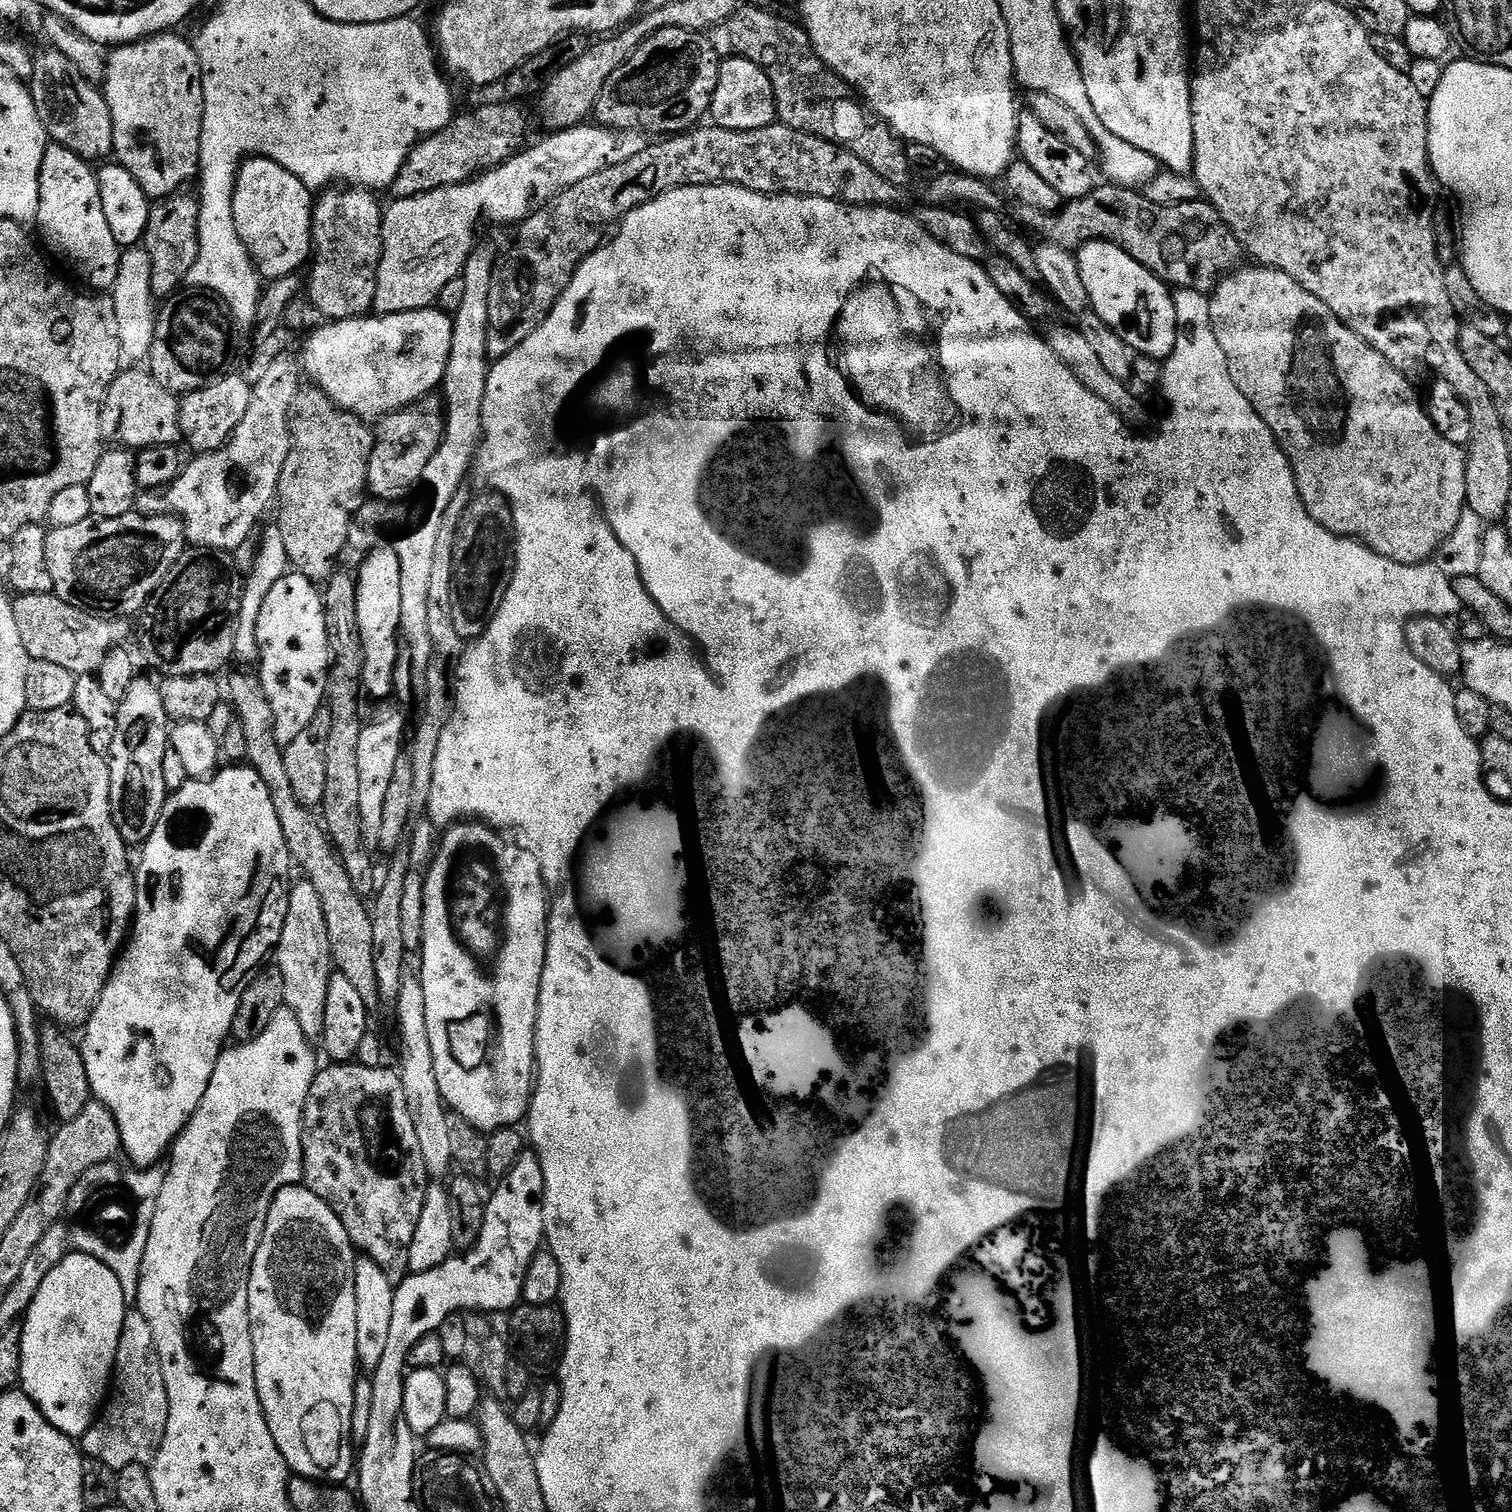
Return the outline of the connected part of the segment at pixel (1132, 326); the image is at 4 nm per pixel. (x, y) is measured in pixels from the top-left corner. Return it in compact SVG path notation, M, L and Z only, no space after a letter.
M1105 240L1086 242L1075 253L1075 259L1081 272L1082 283L1089 294L1091 311L1095 312L1133 353L1149 356L1161 362L1167 360L1176 345L1176 301L1169 285L1159 280L1150 270L1146 270L1146 266L1134 262L1134 258L1126 254L1126 250Z

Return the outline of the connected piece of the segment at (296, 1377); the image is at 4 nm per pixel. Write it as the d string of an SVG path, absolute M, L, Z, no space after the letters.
M292 1184L289 1188L278 1190L274 1202L268 1211L266 1226L262 1234L262 1242L254 1254L252 1273L248 1283L248 1313L252 1327L254 1342L254 1374L258 1382L258 1398L264 1411L266 1422L270 1426L270 1434L274 1434L274 1442L278 1442L278 1450L282 1450L282 1458L288 1463L289 1469L297 1476L305 1476L308 1480L331 1482L337 1486L345 1483L344 1479L354 1472L354 1456L348 1453L348 1440L354 1414L354 1392L358 1379L358 1310L354 1306L353 1267L358 1259L352 1246L352 1239L346 1234L336 1211L318 1198L306 1186Z

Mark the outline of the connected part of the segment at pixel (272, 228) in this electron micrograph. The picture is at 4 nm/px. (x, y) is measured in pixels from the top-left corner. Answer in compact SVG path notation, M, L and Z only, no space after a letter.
M253 156L240 165L232 199L234 226L246 246L256 271L265 281L295 276L309 263L312 253L313 193L290 170L261 156Z

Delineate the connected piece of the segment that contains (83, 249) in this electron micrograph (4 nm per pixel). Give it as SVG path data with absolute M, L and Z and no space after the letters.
M49 143L42 158L40 201L35 223L40 224L40 232L44 235L45 242L48 243L47 251L49 253L51 253L50 251L57 252L92 287L89 289L104 294L116 285L118 262L122 249L114 242L114 234L110 234L110 230L106 226L106 218L102 214L100 187L96 181L97 175L97 169L89 161L74 154L74 150L66 150L60 144Z

